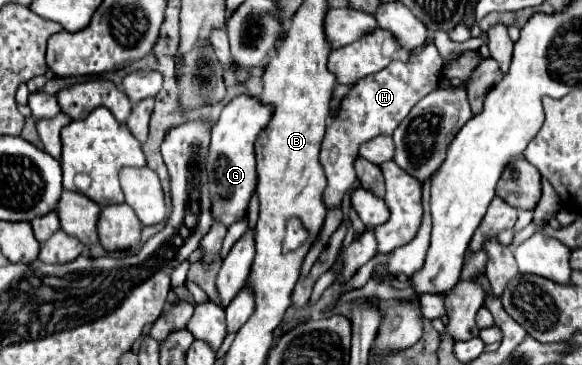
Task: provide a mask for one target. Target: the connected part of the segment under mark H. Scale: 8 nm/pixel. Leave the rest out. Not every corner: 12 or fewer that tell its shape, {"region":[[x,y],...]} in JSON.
{"region":[[434,44],[354,84],[328,124],[326,210],[356,182],[358,146],[438,88]]}

